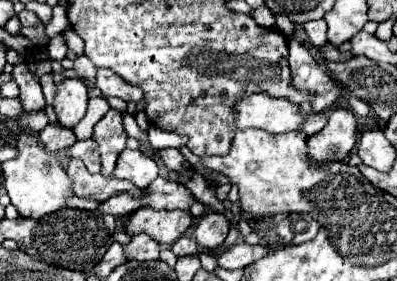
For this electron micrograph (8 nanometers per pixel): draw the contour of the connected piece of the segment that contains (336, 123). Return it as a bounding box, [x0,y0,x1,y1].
[307,107,357,163]

